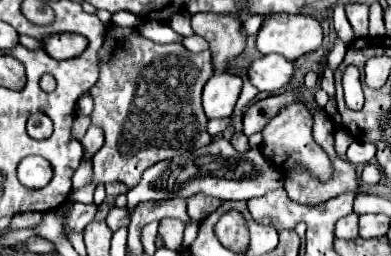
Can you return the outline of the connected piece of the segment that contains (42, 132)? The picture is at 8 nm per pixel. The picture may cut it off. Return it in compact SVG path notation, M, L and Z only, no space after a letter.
M36 113L28 119L28 135L32 139L48 139L52 135L52 121L44 113Z

